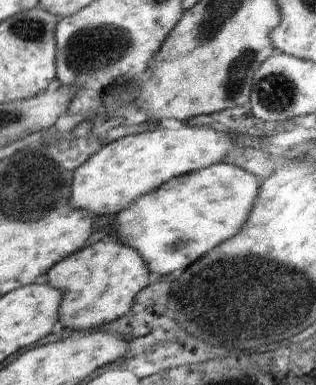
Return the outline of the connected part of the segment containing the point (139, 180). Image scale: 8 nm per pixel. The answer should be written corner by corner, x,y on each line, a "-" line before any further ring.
186,123
180,129
160,128
133,134
102,145
72,172
69,202
90,214
118,213
141,195
172,178
220,163
234,147
229,131

